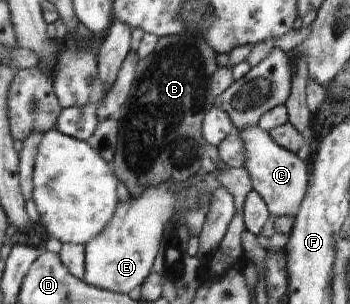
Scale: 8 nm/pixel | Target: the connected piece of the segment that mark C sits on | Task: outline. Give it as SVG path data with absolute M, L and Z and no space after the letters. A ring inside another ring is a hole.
M258 126L245 127L239 134L245 141L244 169L251 179L253 190L263 197L269 214L276 218L280 216L294 218L300 211L301 201L305 201L305 197L308 196L309 184L312 183L307 165L291 150L281 147L268 131Z

